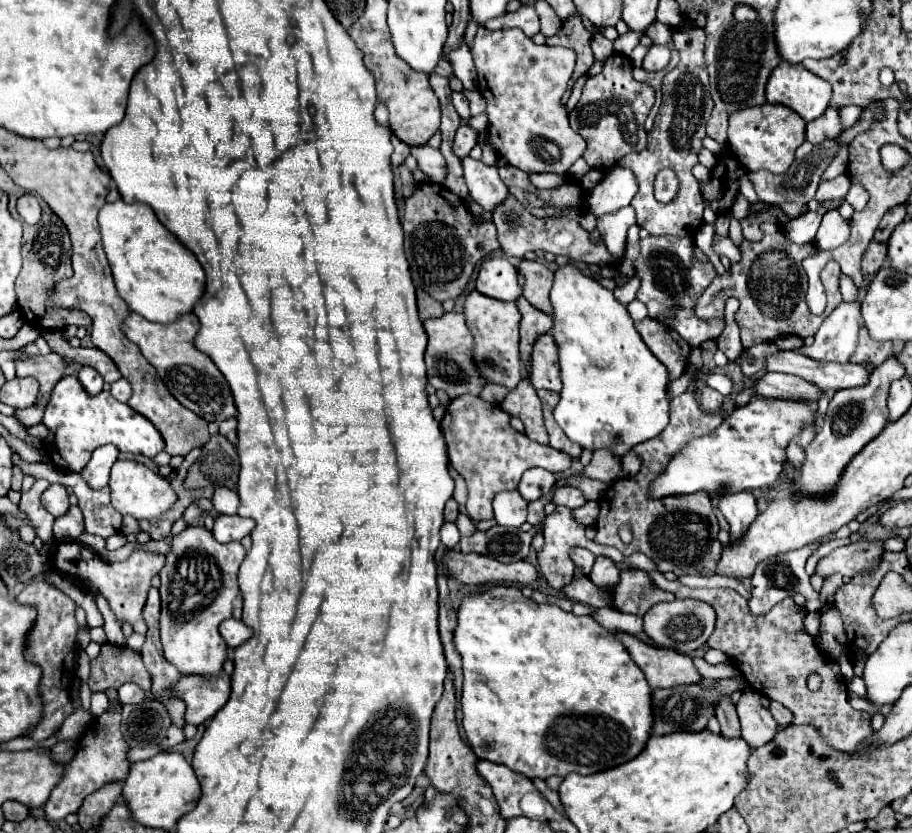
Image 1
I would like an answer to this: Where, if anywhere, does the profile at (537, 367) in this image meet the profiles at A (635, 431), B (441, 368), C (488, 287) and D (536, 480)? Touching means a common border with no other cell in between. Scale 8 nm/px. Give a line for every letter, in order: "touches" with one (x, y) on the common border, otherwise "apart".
A: touches (556, 360)
B: apart
C: apart
D: apart

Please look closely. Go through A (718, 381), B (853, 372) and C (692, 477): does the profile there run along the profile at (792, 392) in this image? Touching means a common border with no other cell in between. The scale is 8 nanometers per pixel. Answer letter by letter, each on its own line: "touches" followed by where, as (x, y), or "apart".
A: apart
B: touches (797, 376)
C: touches (786, 398)

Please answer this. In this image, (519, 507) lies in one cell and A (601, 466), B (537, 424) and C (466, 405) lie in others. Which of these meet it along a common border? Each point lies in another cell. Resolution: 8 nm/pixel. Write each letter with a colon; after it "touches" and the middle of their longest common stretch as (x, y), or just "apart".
A: apart
B: apart
C: touches (495, 495)

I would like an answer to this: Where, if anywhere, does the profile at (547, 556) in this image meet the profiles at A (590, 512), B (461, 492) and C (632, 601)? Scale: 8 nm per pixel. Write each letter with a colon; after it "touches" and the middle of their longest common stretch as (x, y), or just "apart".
A: touches (575, 519)
B: apart
C: touches (638, 568)

